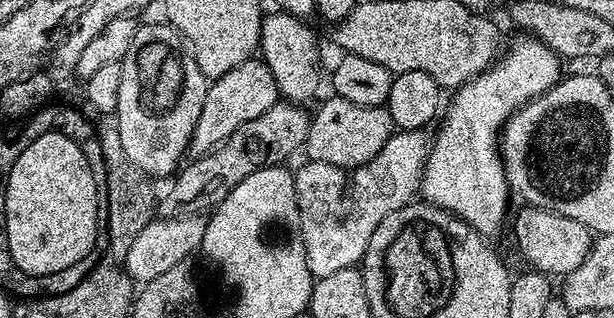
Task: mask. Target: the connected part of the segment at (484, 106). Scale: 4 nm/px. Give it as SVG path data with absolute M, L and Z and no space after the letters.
M523 33L518 37L520 39L506 44L498 61L451 95L451 104L448 107L446 104L442 112L441 122L438 124L439 132L433 135L433 142L427 153L427 163L423 166L422 198L435 207L453 213L458 219L464 219L474 231L484 237L497 234L502 229L503 222L506 219L508 222L509 219L507 198L512 198L513 192L507 183L501 154L501 132L507 124L507 118L520 111L531 99L536 99L541 93L555 86L561 78L561 59L553 49L545 46L533 35Z

